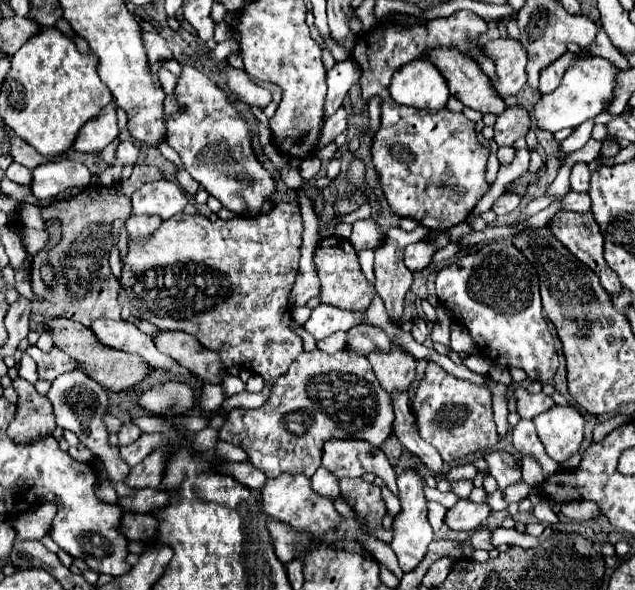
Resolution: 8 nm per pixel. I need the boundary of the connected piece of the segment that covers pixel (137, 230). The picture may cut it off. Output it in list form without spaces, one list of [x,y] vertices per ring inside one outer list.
[[[131,216],[125,226],[129,232],[129,238],[145,238],[145,234],[155,232],[161,226],[161,218],[159,216]]]

